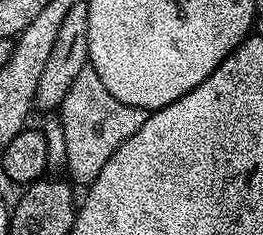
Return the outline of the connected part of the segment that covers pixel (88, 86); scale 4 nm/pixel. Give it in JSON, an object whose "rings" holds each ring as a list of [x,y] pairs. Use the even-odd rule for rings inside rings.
{"rings":[[[86,65],[79,77],[75,77],[71,89],[67,89],[67,97],[63,97],[59,108],[66,141],[64,170],[69,171],[68,178],[74,184],[93,183],[95,177],[99,177],[103,165],[107,165],[107,161],[111,159],[111,153],[115,153],[115,149],[119,149],[119,145],[123,145],[127,137],[139,133],[139,125],[143,125],[146,114],[141,107],[123,105],[123,101],[119,101],[119,97],[110,93],[103,81],[99,81],[99,73],[95,73],[93,67]]]}

